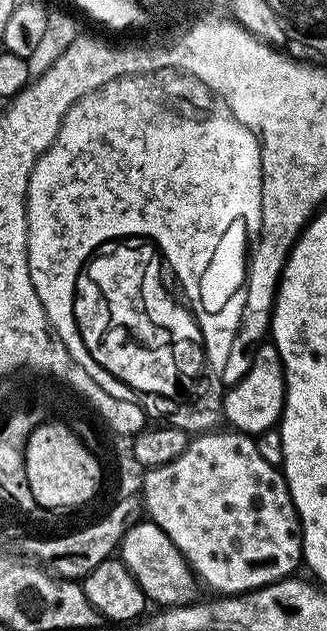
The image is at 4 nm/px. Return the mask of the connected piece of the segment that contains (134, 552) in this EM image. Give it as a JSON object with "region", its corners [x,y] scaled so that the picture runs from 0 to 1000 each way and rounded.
{"region":[[[431,823],[394,837],[367,859],[361,881],[391,899],[398,910],[410,910],[422,929],[434,929],[443,946],[462,956],[468,951],[477,960],[581,957],[602,949],[606,921],[587,900],[544,872],[544,865],[532,865],[532,859],[520,859],[502,842],[462,824]]]}

